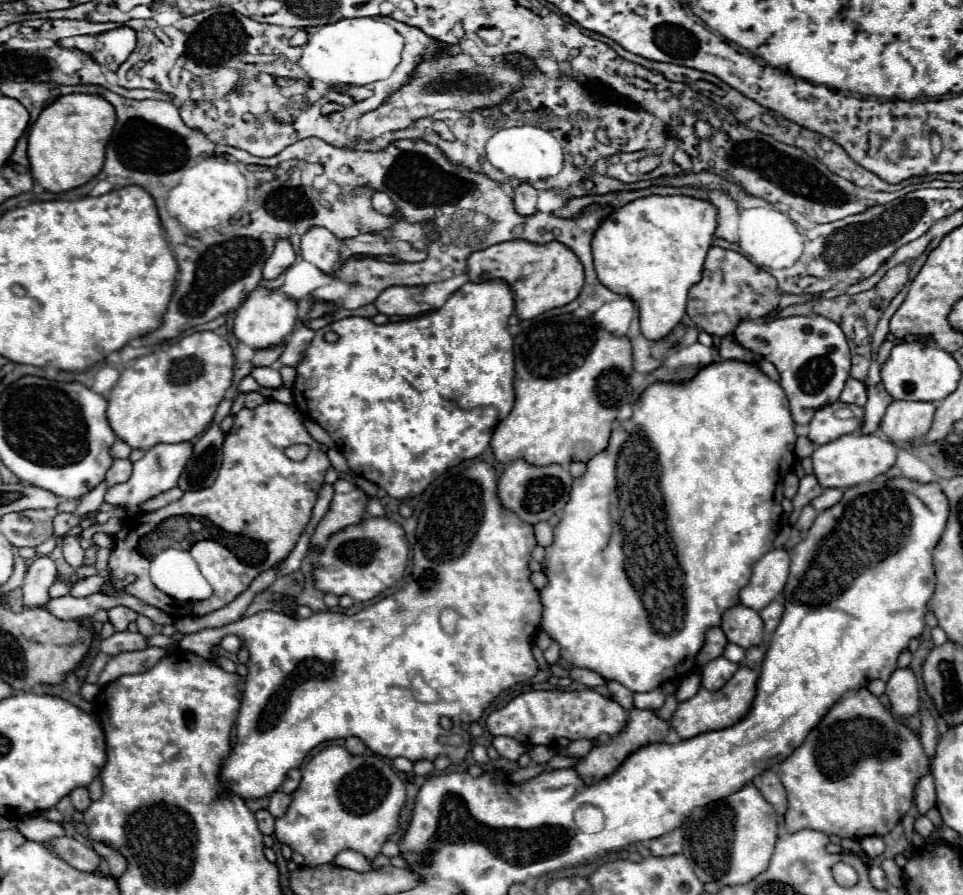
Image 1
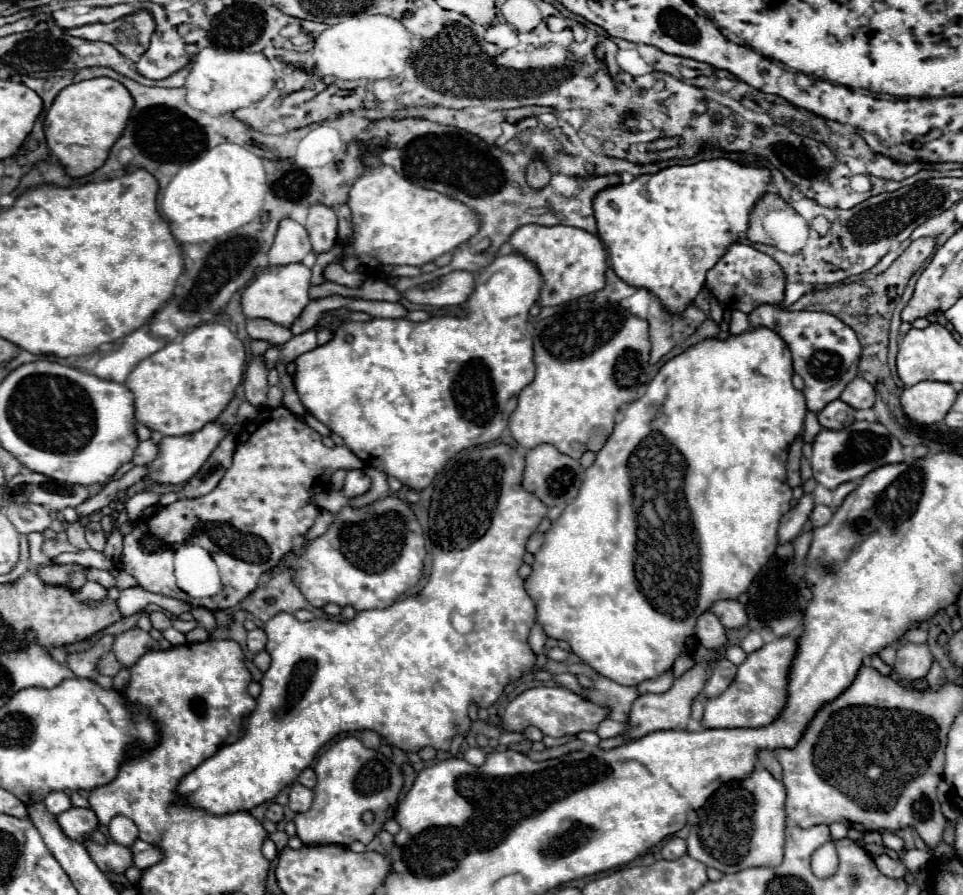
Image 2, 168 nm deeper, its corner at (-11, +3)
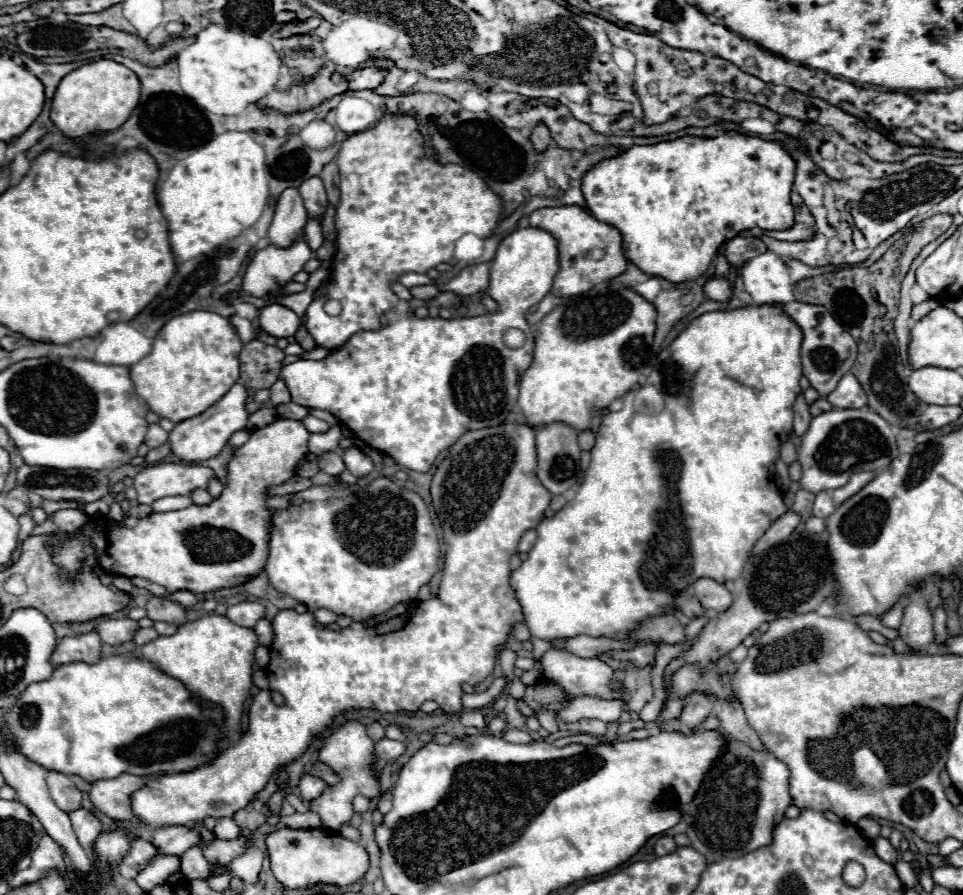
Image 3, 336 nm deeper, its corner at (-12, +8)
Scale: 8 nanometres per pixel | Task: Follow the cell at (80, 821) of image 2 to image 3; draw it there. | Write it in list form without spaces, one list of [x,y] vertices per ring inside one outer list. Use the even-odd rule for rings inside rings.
[[[76,809],[70,813],[70,821],[72,821],[72,827],[76,831],[76,837],[80,841],[80,845],[92,855],[96,857],[96,849],[94,849],[94,843],[98,839],[98,835],[102,833],[102,821],[88,809]]]

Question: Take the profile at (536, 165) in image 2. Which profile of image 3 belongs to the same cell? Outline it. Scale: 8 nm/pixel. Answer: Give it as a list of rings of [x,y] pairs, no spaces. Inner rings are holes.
[[[536,125],[530,133],[530,141],[536,149],[536,153],[544,153],[544,149],[548,149],[552,145],[552,137],[550,137],[550,131],[546,125]]]

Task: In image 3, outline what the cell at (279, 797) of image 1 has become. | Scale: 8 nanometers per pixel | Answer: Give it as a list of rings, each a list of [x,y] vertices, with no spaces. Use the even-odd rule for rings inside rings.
[[[304,775],[300,779],[300,785],[298,785],[300,797],[304,801],[312,801],[312,799],[320,797],[320,793],[324,791],[324,787],[326,787],[326,783],[322,779],[318,779],[318,777],[312,777],[312,775]]]

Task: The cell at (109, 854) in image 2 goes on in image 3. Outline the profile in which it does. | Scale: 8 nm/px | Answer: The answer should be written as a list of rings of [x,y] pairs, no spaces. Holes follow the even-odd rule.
[[[132,839],[130,843],[130,849],[128,853],[122,857],[122,861],[118,863],[118,873],[122,877],[128,877],[128,879],[134,879],[138,875],[138,871],[156,855],[156,849],[150,841],[144,841],[144,839]]]

